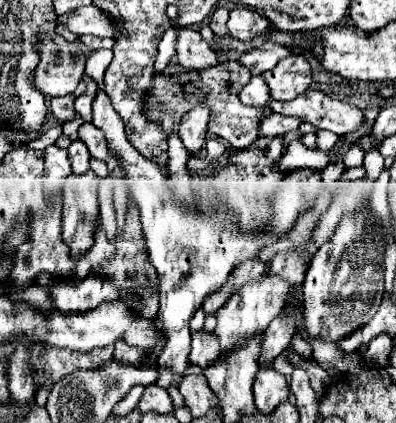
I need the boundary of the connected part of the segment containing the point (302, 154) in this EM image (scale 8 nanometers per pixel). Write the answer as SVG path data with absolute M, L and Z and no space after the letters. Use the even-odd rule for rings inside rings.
M299 140L291 142L291 150L287 152L287 156L281 158L281 168L289 170L289 168L313 168L313 170L323 170L331 164L329 156L321 150L309 150L305 148Z

